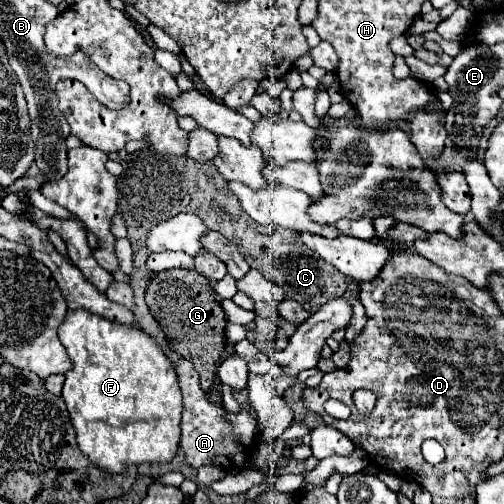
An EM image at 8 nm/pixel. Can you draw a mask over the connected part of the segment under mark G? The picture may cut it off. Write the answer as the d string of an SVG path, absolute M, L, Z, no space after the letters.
M168 269L158 273L146 289L146 305L150 307L160 329L164 331L170 349L194 363L204 391L208 391L216 377L216 369L226 343L226 315L220 303L212 297L208 283L210 281L196 269Z

